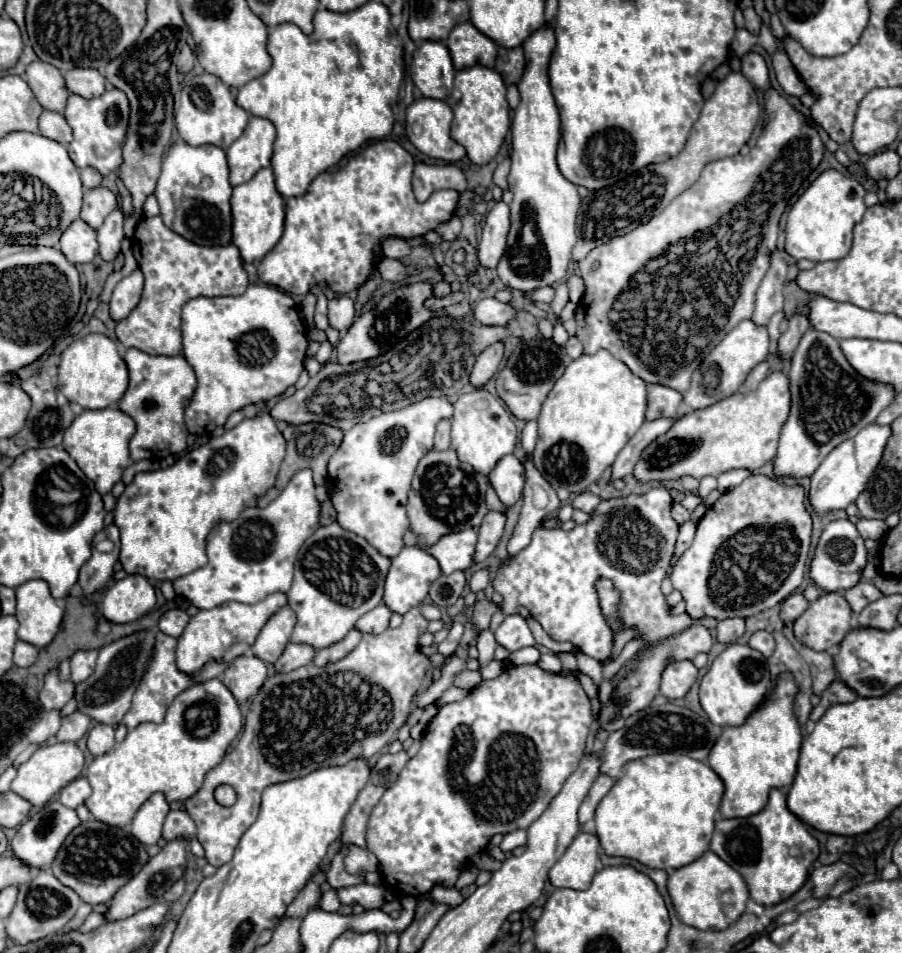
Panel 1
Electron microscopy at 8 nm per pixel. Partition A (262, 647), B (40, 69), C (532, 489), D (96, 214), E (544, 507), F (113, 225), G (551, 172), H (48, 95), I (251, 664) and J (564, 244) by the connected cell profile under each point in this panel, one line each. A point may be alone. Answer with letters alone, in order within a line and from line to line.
A
B H
C E
D
F
G J
I

